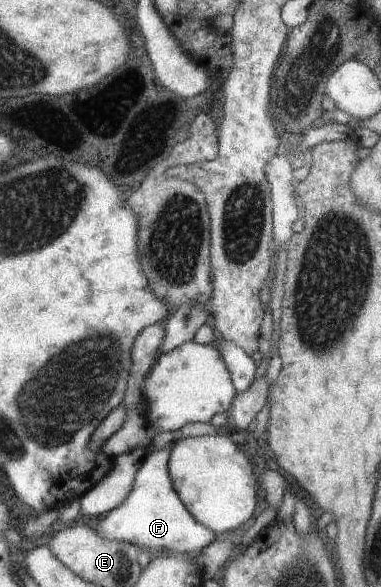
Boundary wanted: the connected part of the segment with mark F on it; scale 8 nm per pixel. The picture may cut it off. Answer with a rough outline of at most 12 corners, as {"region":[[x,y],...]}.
{"region":[[150,449],[123,505],[83,522],[105,542],[192,555],[217,539]]}

